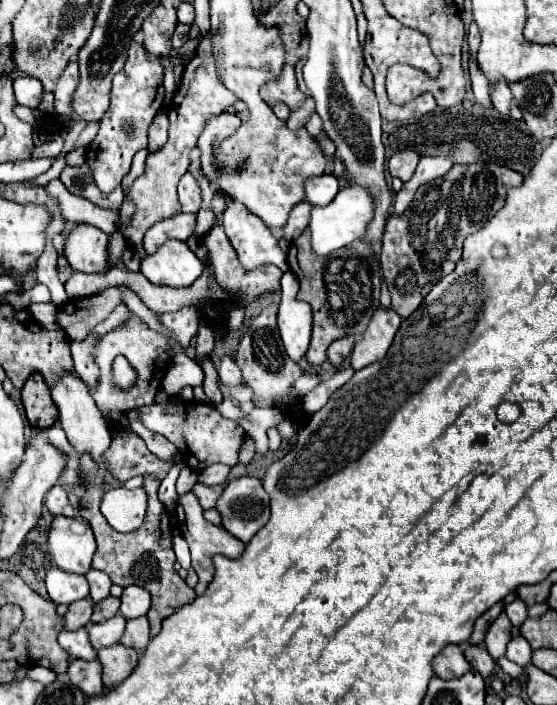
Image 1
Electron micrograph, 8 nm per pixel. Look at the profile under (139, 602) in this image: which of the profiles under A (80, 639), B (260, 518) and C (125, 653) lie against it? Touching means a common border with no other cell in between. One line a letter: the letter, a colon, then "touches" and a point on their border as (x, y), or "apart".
A: apart
B: apart
C: apart

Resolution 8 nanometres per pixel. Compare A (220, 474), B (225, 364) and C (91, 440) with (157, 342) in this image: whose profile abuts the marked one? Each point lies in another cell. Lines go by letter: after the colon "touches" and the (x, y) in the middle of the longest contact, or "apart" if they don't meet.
A: apart
B: apart
C: touches (94, 400)

